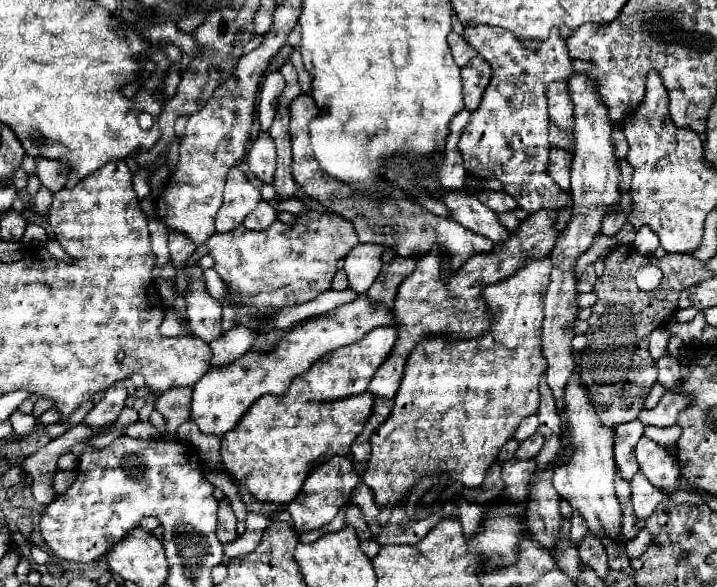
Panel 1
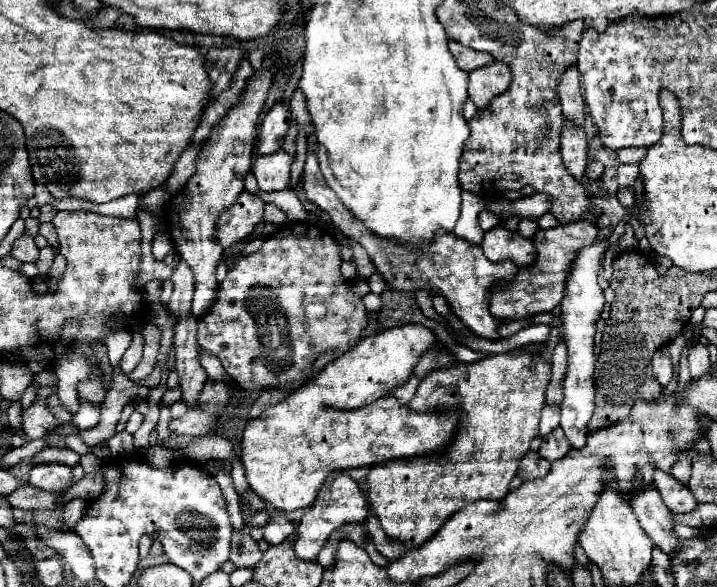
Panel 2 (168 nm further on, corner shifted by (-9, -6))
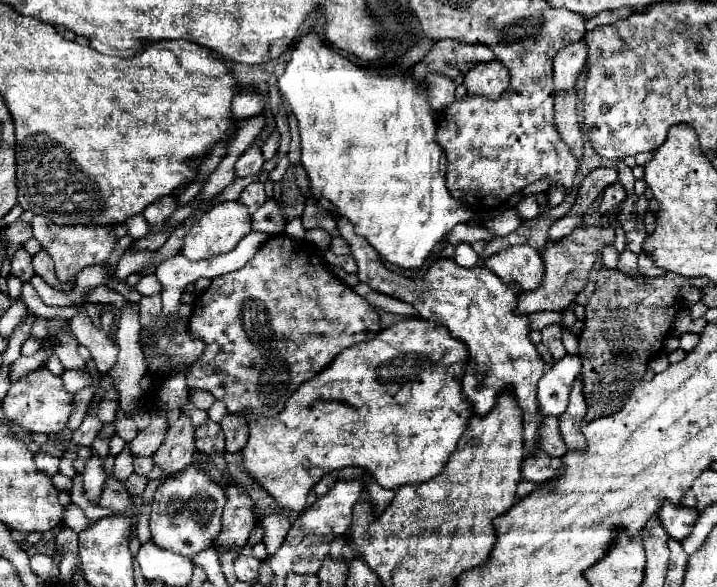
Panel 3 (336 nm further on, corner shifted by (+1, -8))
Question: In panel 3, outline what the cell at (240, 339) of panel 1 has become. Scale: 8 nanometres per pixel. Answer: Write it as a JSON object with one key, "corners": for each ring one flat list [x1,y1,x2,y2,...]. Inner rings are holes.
{"corners":[[180,415,180,419,170,425,164,443,152,455,152,459,154,465,160,467,162,475,170,477,190,465,194,451,194,425,190,417]]}

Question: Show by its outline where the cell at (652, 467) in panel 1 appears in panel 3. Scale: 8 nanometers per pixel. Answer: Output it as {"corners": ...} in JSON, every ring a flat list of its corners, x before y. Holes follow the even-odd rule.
{"corners":[[664,503,662,509,658,511,658,517,668,533,668,537,674,537,676,541,684,541,690,537,692,527,698,519,698,511,696,509,684,509,684,507,676,507,672,503]]}

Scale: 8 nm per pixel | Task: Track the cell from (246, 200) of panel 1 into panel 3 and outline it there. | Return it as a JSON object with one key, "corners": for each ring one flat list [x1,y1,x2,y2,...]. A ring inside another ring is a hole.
{"corners":[[226,201,226,203,220,203,216,207,212,207,208,213,204,213,190,229,188,233,184,235,184,243,182,243,182,249,180,253,184,257,188,257,190,261,202,261,202,259,210,259,214,255,222,255,222,253,228,253,232,251,238,241,242,237,246,237,250,233,250,217,246,215,246,207,238,201]]}

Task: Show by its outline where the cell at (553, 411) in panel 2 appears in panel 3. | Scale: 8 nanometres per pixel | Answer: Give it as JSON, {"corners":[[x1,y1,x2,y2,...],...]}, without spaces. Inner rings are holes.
{"corners":[[564,355,538,381,538,405,544,415,560,415,568,407,572,383,580,377,582,359,578,355]]}

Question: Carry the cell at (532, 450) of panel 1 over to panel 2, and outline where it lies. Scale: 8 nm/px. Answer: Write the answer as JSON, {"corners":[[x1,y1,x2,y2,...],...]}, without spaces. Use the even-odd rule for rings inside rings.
{"corners":[[556,427,550,435,546,435,546,437,542,439,542,445,540,445,540,449,538,449,538,455,540,455,542,459,556,461,556,459,564,457,570,449,572,449,572,447,570,447,564,431,562,431,560,427]]}

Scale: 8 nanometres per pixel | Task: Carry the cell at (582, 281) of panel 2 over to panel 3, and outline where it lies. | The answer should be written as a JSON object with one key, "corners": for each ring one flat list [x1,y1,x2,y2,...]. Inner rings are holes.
{"corners":[[578,379,572,387,568,409,558,417,560,431,562,431,568,451,584,451,586,449,586,439,582,435,584,415,586,415,586,401,582,395,582,379]]}

